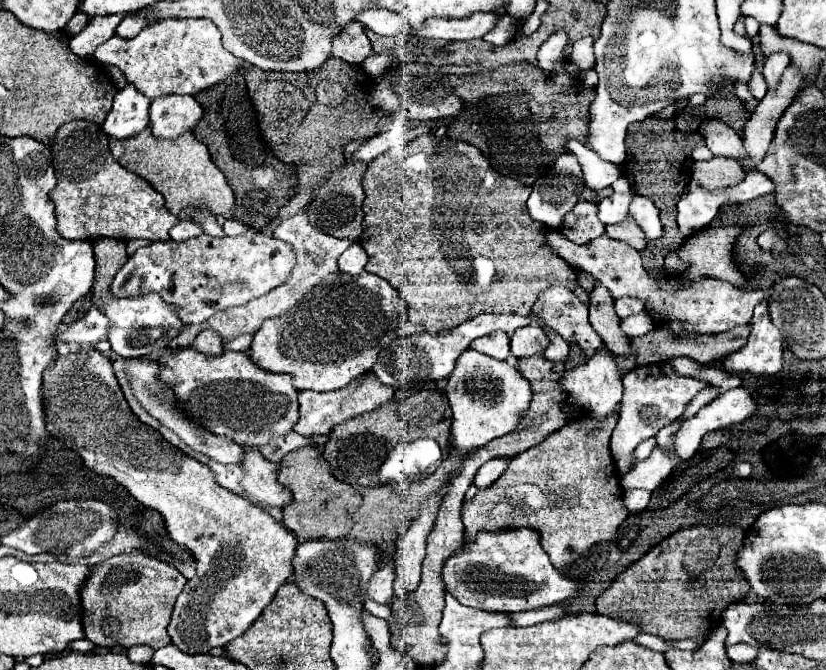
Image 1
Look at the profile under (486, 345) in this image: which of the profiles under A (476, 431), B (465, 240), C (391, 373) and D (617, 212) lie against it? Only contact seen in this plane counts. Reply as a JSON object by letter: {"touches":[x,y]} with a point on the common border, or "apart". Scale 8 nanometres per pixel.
{"A":{"touches":[488,355]},"B":"apart","C":{"touches":[490,333]},"D":"apart"}

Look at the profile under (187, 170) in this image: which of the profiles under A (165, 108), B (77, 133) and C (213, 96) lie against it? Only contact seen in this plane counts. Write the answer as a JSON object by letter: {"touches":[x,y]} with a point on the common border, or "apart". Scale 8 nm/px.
{"A":{"touches":[164,138]},"B":{"touches":[143,179]},"C":{"touches":[219,169]}}

